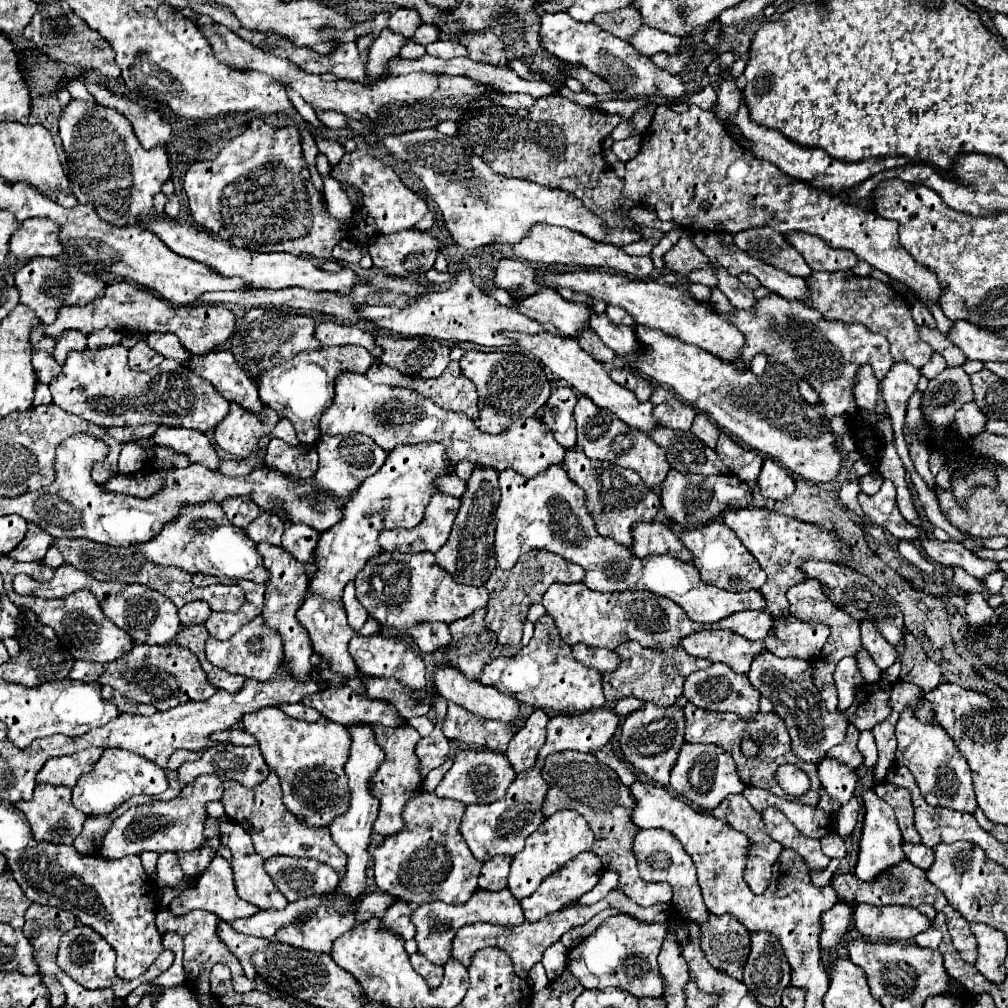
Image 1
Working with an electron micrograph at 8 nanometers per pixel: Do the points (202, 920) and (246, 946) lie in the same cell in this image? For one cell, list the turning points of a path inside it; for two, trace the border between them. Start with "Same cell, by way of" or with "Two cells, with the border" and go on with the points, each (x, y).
Two cells, with the border (220, 921), (217, 927), (220, 940), (239, 959), (246, 976), (254, 979)

